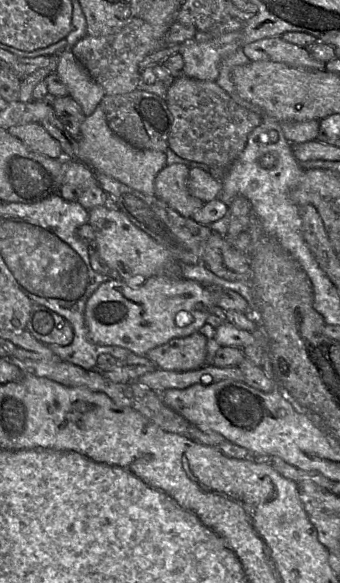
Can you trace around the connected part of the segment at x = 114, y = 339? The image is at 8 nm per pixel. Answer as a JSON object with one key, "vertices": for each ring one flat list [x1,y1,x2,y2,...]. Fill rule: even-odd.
{"vertices":[[167,275,147,278,138,286,131,286,123,280,108,280,102,283,88,299,85,307,85,324,90,338,98,345,114,345,128,349,140,356,174,338,187,337,198,332,206,323,209,310,216,301,210,290,201,283]]}

